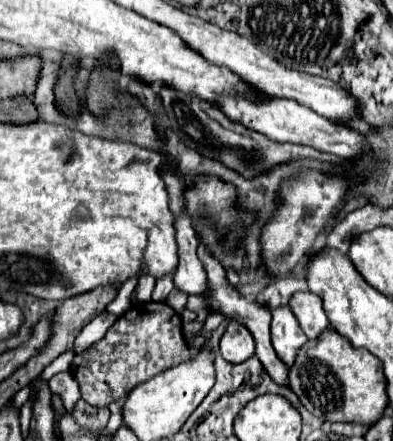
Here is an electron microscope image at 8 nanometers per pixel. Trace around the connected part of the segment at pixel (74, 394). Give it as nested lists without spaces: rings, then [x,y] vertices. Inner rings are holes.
[[[70,371],[58,373],[58,375],[54,375],[54,377],[48,381],[48,385],[50,385],[50,391],[52,391],[52,393],[56,393],[56,395],[62,397],[64,407],[66,407],[68,411],[72,411],[74,403],[80,399],[80,389],[78,389],[78,383],[74,381],[72,373],[70,373]]]

